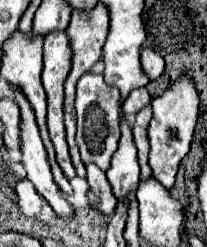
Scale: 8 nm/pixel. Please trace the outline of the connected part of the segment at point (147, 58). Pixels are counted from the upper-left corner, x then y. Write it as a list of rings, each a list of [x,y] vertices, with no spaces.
[[[142,49],[142,69],[148,75],[148,79],[154,81],[164,71],[164,59],[158,53],[154,53],[152,49]]]

